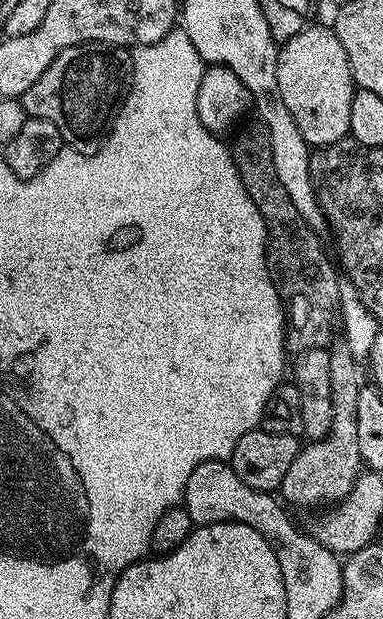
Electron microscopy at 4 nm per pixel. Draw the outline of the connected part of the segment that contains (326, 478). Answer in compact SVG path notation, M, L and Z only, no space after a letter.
M343 339L336 340L330 346L329 352L331 354L329 381L333 387L331 430L320 441L311 441L300 448L297 459L293 459L289 472L285 474L285 479L278 487L282 500L288 506L296 505L299 509L323 511L338 505L353 491L364 468L361 447L357 447L357 395L361 388L360 362L351 354L351 349Z

